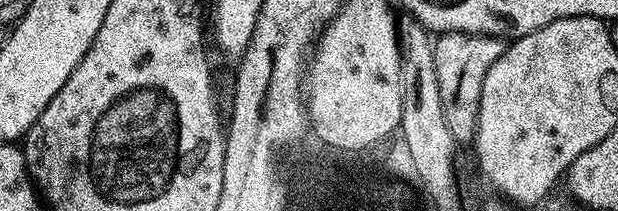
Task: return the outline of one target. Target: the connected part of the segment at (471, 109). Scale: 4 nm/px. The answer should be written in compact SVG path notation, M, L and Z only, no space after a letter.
M450 31L435 40L434 69L438 77L438 98L442 100L442 117L446 117L446 129L457 141L471 140L476 132L476 118L482 97L482 85L490 65L502 57L506 43L495 35L463 35L461 31Z

